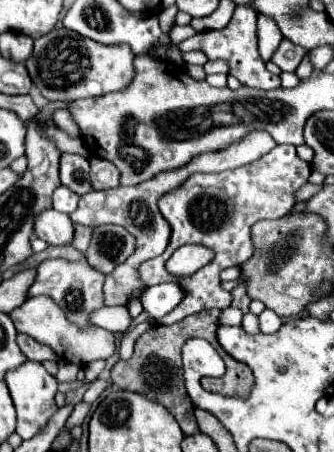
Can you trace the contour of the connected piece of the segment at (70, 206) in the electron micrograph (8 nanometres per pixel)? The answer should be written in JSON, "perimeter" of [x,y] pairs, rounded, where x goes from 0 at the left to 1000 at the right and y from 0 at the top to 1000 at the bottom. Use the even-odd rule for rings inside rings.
{"perimeter":[[[189,407],[159,425],[159,460],[183,465],[183,469],[219,469],[231,460],[231,442],[237,442],[237,434]]]}

